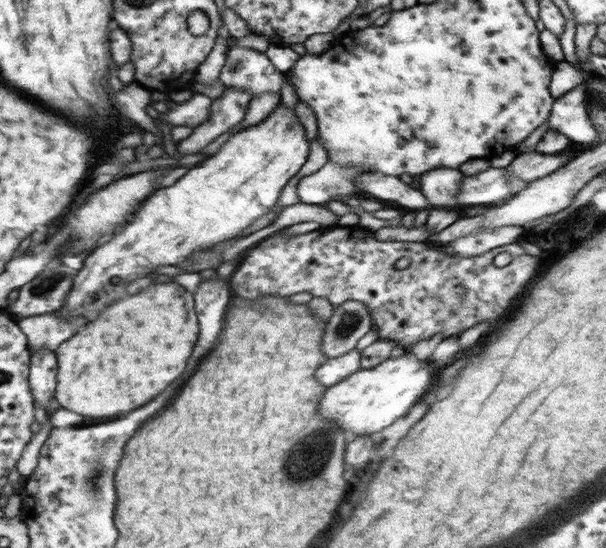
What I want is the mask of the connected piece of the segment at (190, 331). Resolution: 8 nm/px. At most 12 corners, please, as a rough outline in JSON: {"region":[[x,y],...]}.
{"region":[[154,284],[55,350],[59,406],[118,418],[186,372],[194,294]]}

